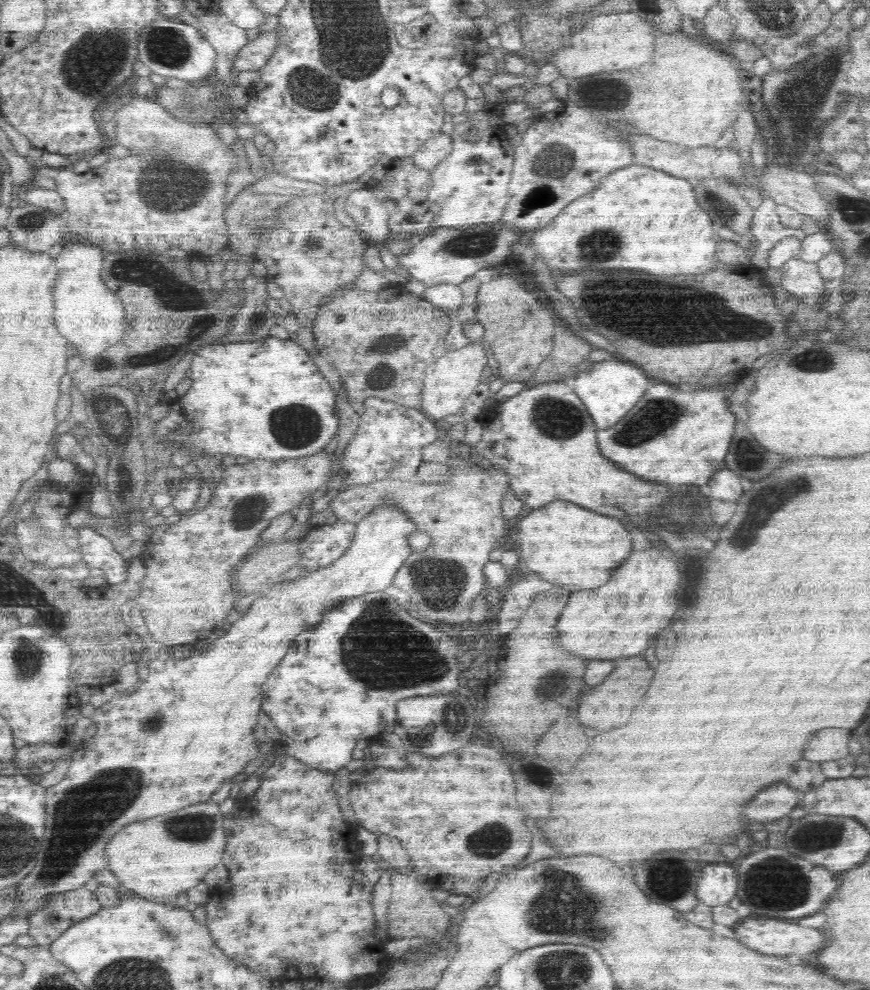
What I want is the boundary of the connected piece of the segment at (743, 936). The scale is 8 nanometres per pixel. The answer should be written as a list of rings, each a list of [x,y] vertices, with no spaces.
[[[748,918],[744,920],[738,928],[736,928],[736,936],[730,936],[730,938],[740,938],[740,942],[752,950],[762,952],[762,954],[774,954],[774,956],[810,956],[812,952],[816,952],[818,948],[822,948],[824,944],[824,936],[816,930],[816,928],[802,928],[798,924],[792,924],[788,920],[776,920],[776,918]]]

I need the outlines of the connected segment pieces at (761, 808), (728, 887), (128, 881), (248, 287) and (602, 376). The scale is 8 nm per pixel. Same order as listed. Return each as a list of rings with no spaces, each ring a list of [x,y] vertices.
[[[784,782],[764,787],[750,802],[746,802],[744,814],[754,822],[770,822],[782,816],[794,816],[798,809],[796,789]]]
[[[710,864],[699,876],[695,896],[698,902],[706,906],[716,907],[734,903],[738,890],[736,864]]]
[[[204,802],[126,826],[120,834],[112,836],[106,846],[106,856],[108,868],[128,888],[122,891],[136,892],[140,898],[152,902],[172,904],[222,860],[224,846],[224,818],[214,802]]]
[[[244,274],[246,280],[242,284],[244,290],[244,302],[238,314],[235,314],[234,324],[226,338],[222,338],[218,344],[226,342],[252,342],[258,338],[268,336],[270,328],[274,324],[274,318],[278,317],[268,308],[271,299],[268,298],[266,282],[260,280],[255,274]]]
[[[618,360],[594,363],[588,370],[577,371],[567,383],[584,403],[597,428],[602,430],[620,422],[654,384],[640,368]]]

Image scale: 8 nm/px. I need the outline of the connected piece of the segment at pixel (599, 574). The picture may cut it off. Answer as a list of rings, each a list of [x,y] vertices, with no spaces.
[[[554,501],[542,508],[525,510],[517,520],[514,533],[519,542],[517,555],[526,572],[536,573],[542,580],[568,586],[570,592],[590,590],[602,586],[612,576],[614,568],[618,568],[633,552],[629,530],[622,526],[618,518],[602,516],[570,501]]]

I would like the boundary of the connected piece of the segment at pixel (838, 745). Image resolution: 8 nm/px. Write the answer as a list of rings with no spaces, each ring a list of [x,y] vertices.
[[[826,728],[814,734],[804,750],[804,758],[812,762],[823,763],[848,756],[850,734],[838,728]]]

